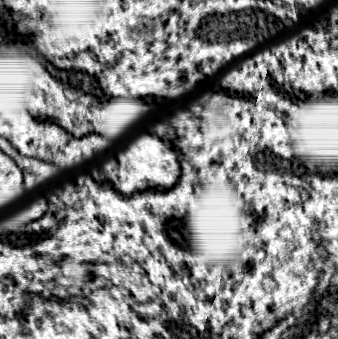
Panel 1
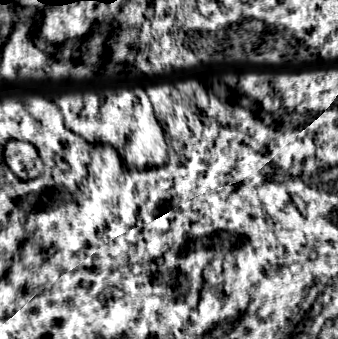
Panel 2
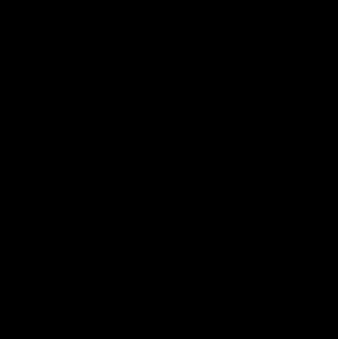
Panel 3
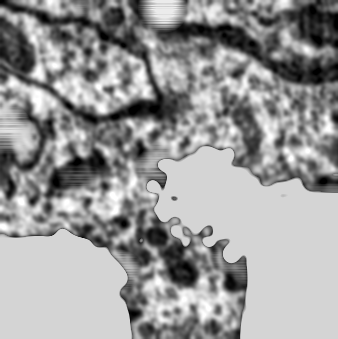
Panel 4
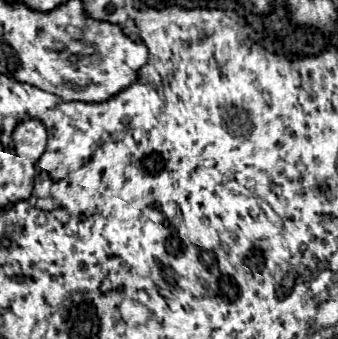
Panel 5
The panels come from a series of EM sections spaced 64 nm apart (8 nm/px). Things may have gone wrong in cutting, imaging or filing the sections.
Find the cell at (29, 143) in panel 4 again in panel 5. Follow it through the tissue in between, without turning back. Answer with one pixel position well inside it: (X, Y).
(30, 138)

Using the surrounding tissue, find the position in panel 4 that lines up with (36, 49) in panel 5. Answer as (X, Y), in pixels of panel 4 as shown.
(46, 45)

